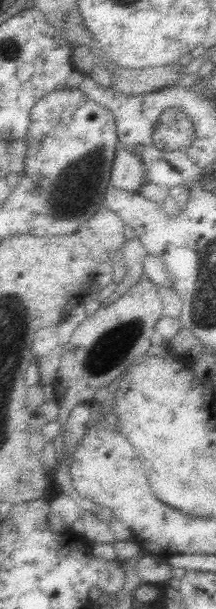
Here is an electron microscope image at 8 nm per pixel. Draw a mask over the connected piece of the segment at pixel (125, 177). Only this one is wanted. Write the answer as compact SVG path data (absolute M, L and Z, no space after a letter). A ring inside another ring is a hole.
M118 145L115 157L111 181L116 183L116 188L129 193L138 192L140 187L146 183L142 173L142 161L127 149L124 151L120 145Z

